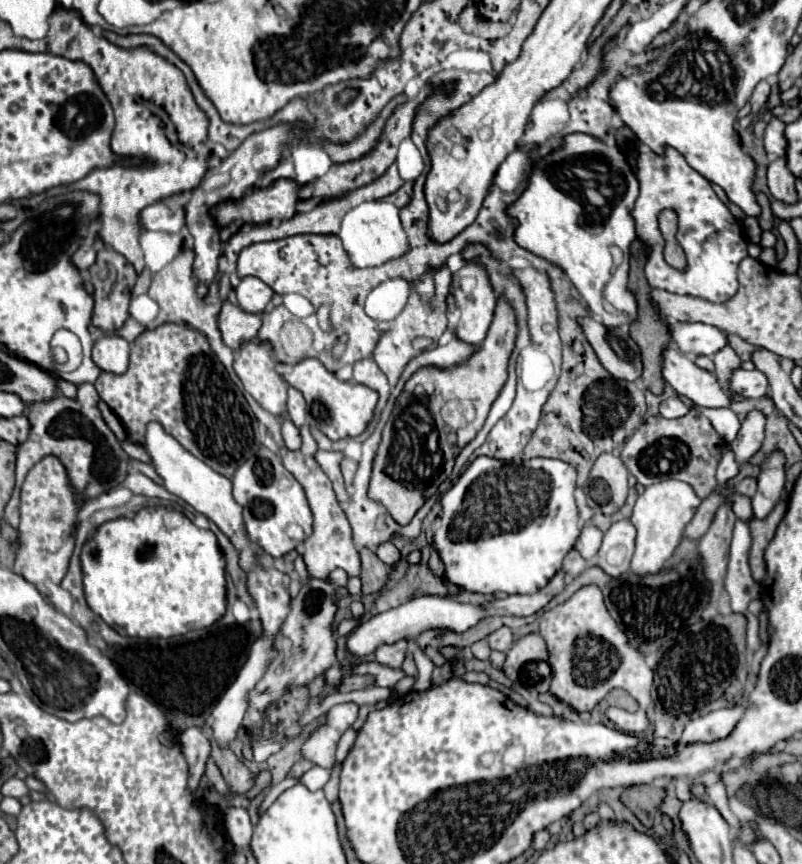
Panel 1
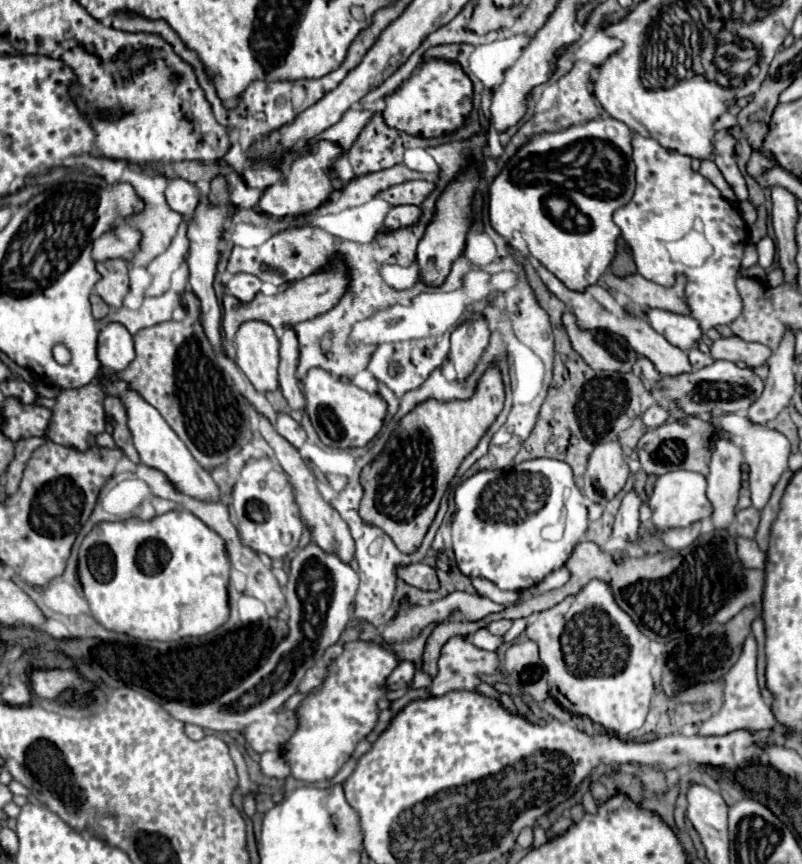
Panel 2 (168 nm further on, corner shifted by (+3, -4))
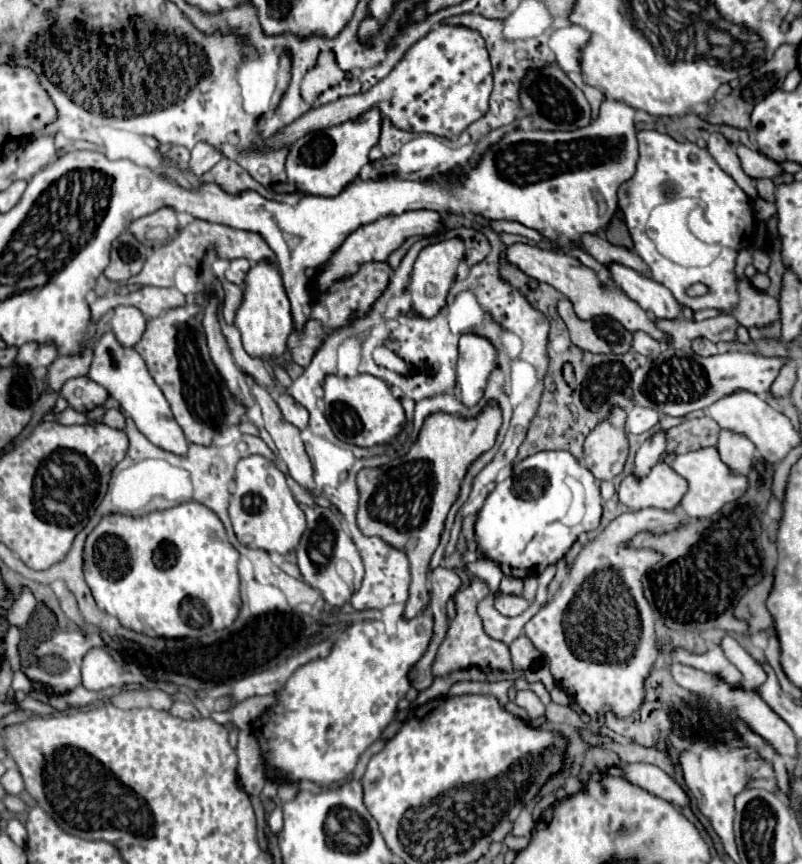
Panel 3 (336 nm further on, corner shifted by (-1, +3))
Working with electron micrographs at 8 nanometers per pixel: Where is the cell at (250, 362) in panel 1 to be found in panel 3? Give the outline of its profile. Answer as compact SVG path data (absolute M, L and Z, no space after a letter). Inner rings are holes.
M258 261L250 267L244 279L244 299L236 311L234 325L242 333L244 349L254 357L278 357L286 351L286 341L294 329L290 301L282 283L282 273L274 261Z

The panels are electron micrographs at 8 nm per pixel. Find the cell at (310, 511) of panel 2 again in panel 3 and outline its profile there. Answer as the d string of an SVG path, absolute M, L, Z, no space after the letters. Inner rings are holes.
M254 383L252 393L254 393L254 399L258 401L258 405L262 407L264 427L272 435L272 439L278 447L278 455L288 465L292 479L300 487L318 493L314 479L312 479L312 465L310 465L310 459L304 451L304 443L300 439L300 429L282 417L276 401L270 397L270 393L264 387Z

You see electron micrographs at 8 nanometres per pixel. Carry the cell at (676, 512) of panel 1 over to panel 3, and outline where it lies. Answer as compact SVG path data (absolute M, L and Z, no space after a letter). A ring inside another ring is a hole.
M704 447L704 449L692 451L692 453L678 455L674 459L674 463L672 463L672 469L676 469L676 473L680 473L688 481L688 485L690 485L690 489L684 495L684 501L680 505L682 505L682 509L686 513L692 513L694 519L712 517L726 503L740 499L746 493L746 489L748 489L747 477L744 477L744 475L734 475L730 471L730 467L720 459L716 447Z

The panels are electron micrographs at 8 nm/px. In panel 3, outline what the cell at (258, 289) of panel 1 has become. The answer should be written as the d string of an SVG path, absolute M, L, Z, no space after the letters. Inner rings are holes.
M232 259L232 261L230 261L230 267L228 267L226 273L224 273L224 277L226 277L230 283L242 285L248 269L250 269L250 261L248 261L248 259Z

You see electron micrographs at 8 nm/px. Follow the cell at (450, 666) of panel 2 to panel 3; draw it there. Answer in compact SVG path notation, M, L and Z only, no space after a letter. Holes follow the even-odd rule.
M474 579L470 587L458 591L454 595L456 599L456 619L450 621L450 627L446 631L446 637L444 641L440 643L440 649L438 649L438 655L436 655L436 661L432 665L434 669L434 675L436 677L444 677L452 671L460 671L460 669L466 669L466 667L482 667L488 671L494 671L494 669L500 669L500 671L506 671L506 673L512 673L512 661L510 661L510 651L508 651L508 645L502 643L502 641L496 641L492 639L490 635L486 635L484 627L482 627L482 619L480 615L476 613L476 605L490 593L488 585L482 581L482 579Z

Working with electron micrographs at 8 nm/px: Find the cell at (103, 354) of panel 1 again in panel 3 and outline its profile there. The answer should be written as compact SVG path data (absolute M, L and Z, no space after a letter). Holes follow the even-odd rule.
M120 305L114 309L114 317L112 317L112 331L116 333L118 341L122 345L128 345L128 347L134 347L144 329L146 329L146 317L140 309L132 307L132 305Z

